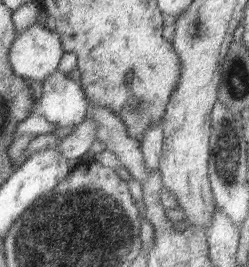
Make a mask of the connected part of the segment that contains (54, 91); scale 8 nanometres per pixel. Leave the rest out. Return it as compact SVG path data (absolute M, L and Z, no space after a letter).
M55 70L42 81L43 94L35 109L57 127L79 125L87 116L87 98L80 82Z

